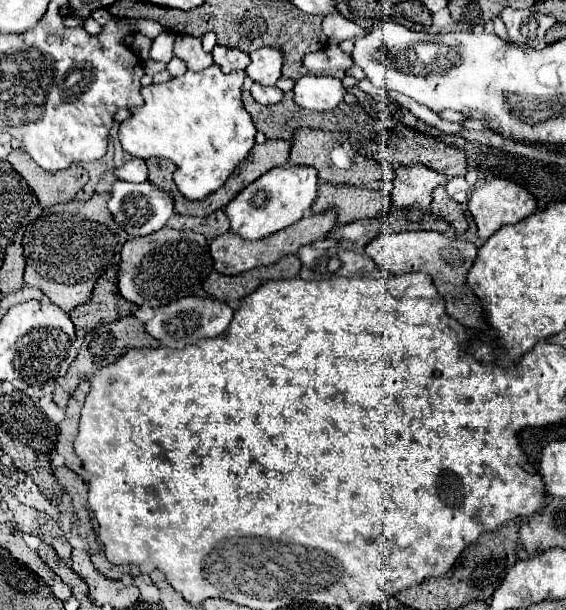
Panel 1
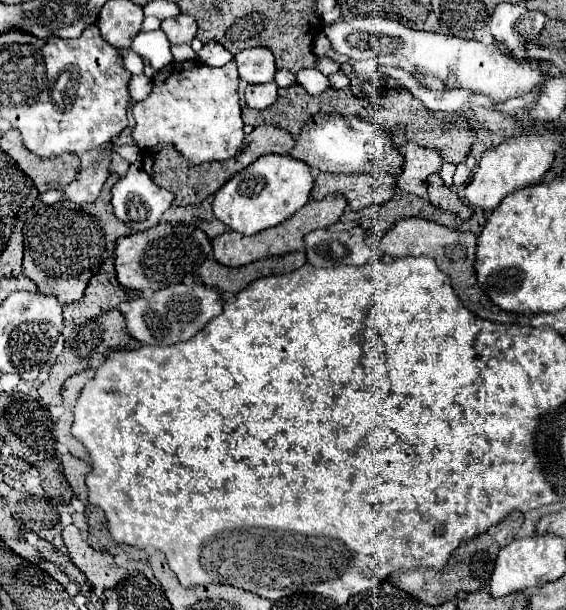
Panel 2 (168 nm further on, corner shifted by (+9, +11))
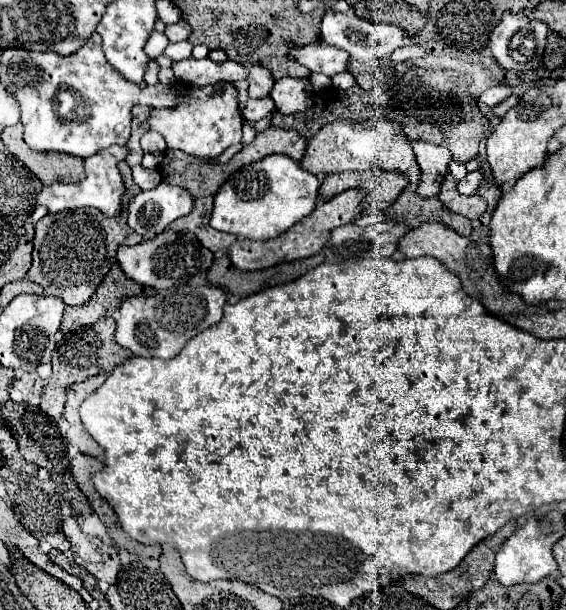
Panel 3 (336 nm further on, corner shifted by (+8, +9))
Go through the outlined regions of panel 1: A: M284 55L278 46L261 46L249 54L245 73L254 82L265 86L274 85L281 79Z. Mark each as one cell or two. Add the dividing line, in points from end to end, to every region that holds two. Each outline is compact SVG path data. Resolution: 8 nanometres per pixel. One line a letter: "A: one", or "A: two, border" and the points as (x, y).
A: one

